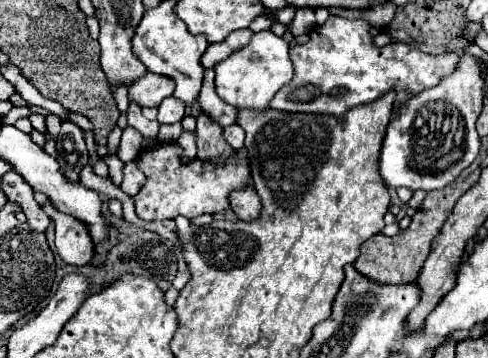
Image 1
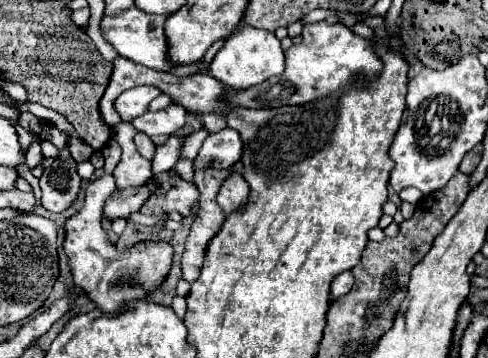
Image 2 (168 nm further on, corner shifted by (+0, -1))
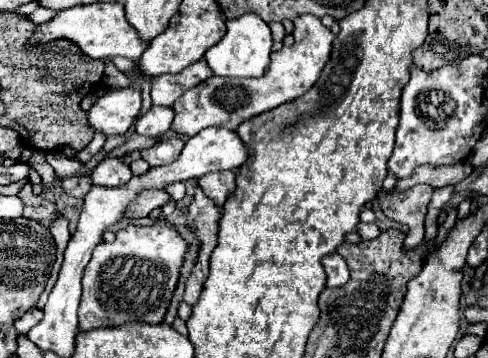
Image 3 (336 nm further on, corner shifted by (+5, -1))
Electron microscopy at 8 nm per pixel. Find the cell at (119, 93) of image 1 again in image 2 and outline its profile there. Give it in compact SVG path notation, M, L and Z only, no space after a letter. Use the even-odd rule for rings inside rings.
M169 104L165 110L159 112L145 112L131 120L133 128L155 136L155 134L175 134L185 124L185 108L179 104Z

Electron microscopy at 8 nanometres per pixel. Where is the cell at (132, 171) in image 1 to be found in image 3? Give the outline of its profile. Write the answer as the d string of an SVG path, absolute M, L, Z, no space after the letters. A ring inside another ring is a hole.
M104 158L90 174L92 184L96 186L106 186L106 188L118 188L128 184L132 178L130 166L124 160L118 158Z

